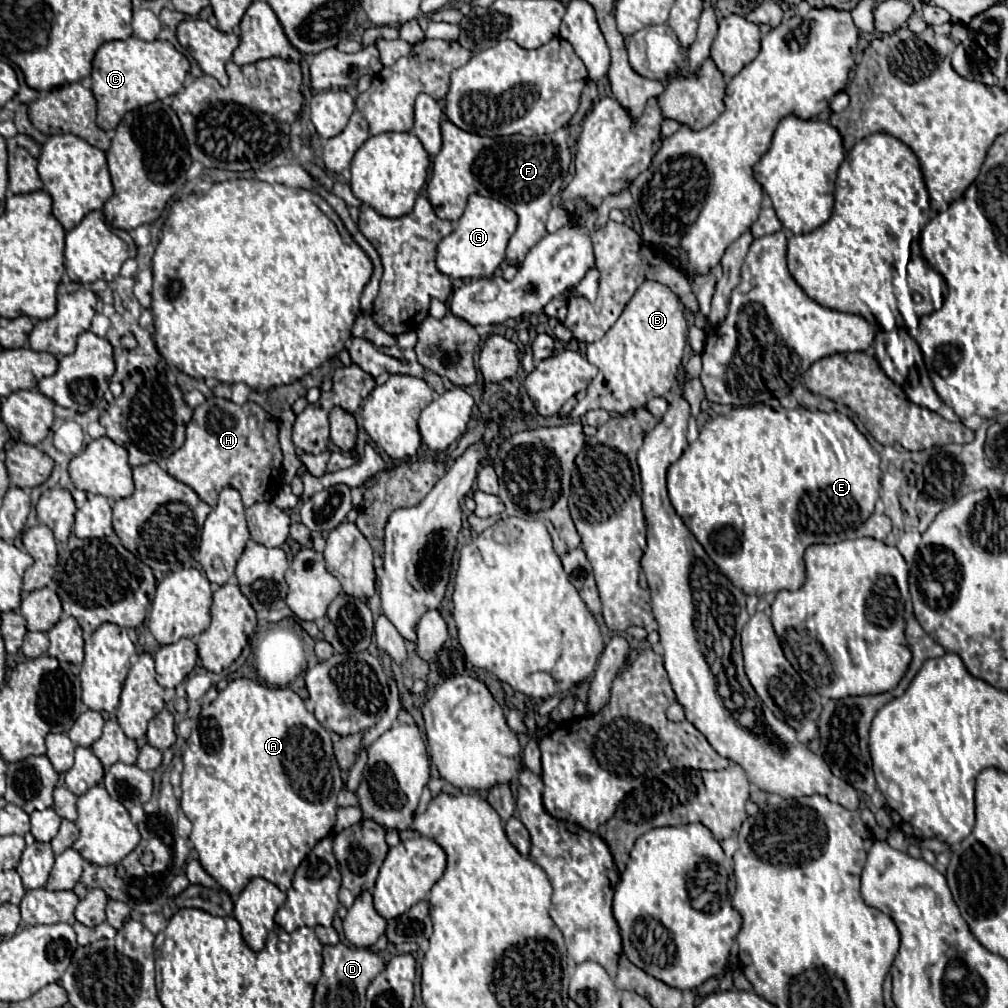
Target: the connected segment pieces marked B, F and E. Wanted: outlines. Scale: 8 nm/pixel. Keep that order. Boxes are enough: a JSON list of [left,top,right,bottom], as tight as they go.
[[567,281,687,421],[427,121,571,267],[667,385,881,597]]

